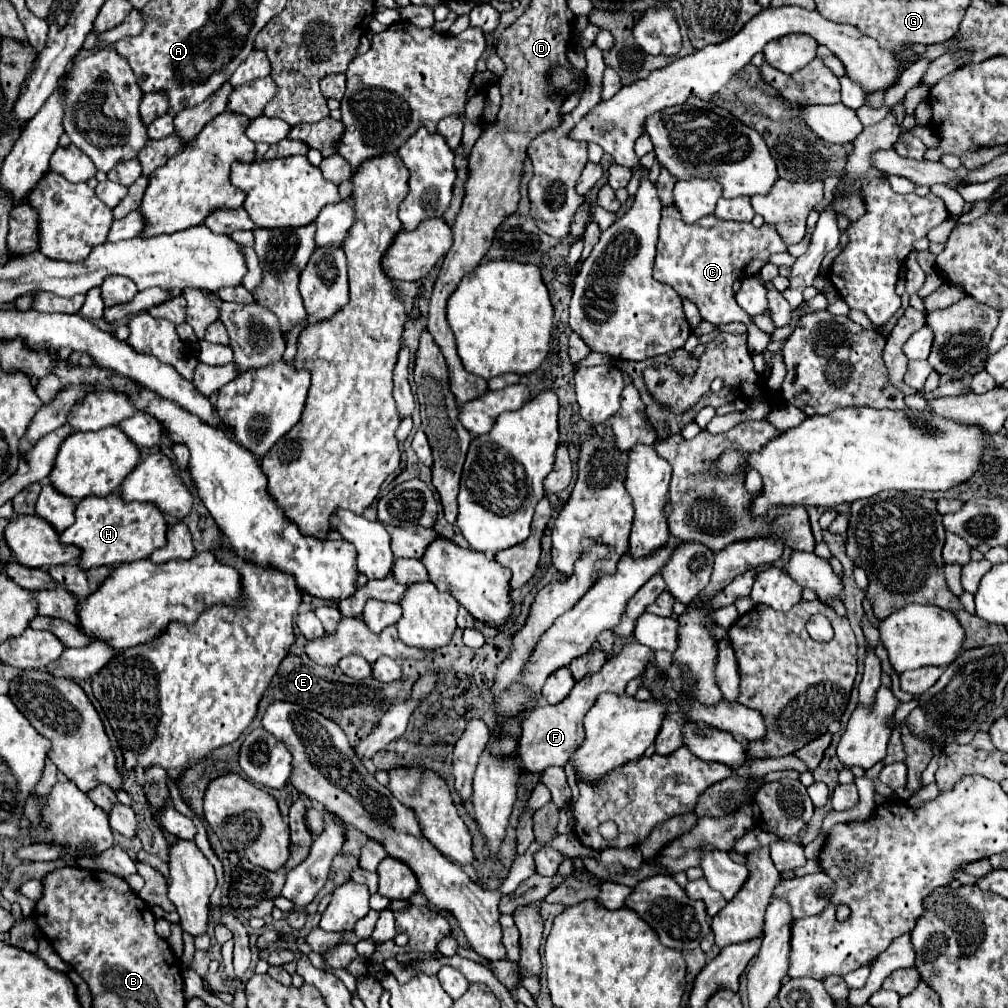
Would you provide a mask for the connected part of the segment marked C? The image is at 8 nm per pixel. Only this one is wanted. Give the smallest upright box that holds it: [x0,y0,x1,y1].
[653,206,787,353]

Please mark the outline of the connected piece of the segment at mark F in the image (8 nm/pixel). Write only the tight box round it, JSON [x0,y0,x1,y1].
[519,642,653,772]

